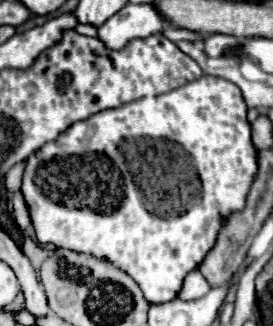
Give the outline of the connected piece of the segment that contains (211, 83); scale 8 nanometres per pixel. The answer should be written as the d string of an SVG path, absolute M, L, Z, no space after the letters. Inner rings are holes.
M201 76L189 84L183 84L181 88L175 88L173 92L165 92L161 96L153 96L153 98L141 98L141 100L133 100L129 104L123 104L121 108L109 108L103 112L93 114L87 120L75 122L67 132L63 132L57 140L41 146L37 152L33 152L27 158L27 168L25 168L25 176L23 176L23 186L21 192L25 196L25 202L29 206L29 214L31 214L31 222L33 228L37 226L37 240L41 244L55 244L55 248L69 248L73 252L83 252L83 254L93 254L97 258L105 258L109 260L115 268L127 272L137 286L141 288L141 292L145 294L147 302L151 304L163 304L169 302L173 298L177 298L183 278L195 270L203 258L207 256L207 252L215 246L215 240L221 232L221 228L225 226L227 218L239 210L245 208L245 200L249 194L249 188L257 176L257 148L251 142L251 124L247 120L247 104L243 100L243 94L239 90L237 84L223 80L223 78L215 78L215 76ZM71 168L81 168L77 172L81 172L81 182L71 182L69 180L69 172Z

